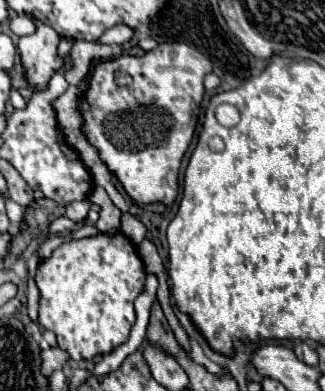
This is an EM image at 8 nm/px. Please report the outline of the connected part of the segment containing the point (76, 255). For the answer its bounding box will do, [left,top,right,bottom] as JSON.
[36,230,146,360]

